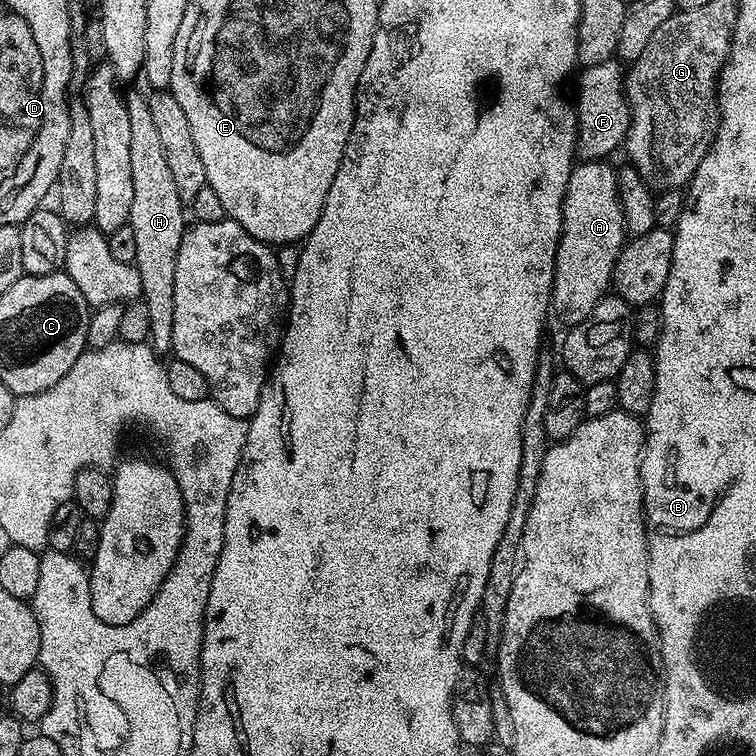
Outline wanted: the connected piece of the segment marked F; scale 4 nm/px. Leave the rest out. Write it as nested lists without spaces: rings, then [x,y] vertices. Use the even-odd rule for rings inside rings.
[[[619,59],[589,64],[579,73],[580,89],[574,99],[576,114],[576,156],[581,161],[607,161],[615,148],[619,149],[628,136],[630,114],[626,95],[626,68]]]

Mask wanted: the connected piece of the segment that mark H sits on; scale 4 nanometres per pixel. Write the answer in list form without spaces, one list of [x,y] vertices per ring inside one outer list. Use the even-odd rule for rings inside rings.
[[[127,91],[124,97],[130,121],[130,174],[133,175],[134,199],[129,224],[134,231],[134,242],[137,243],[135,266],[142,278],[142,303],[147,306],[150,317],[151,334],[148,340],[153,351],[164,356],[172,349],[175,263],[186,231],[186,210],[184,201],[175,189],[159,133],[151,120],[145,91]]]

